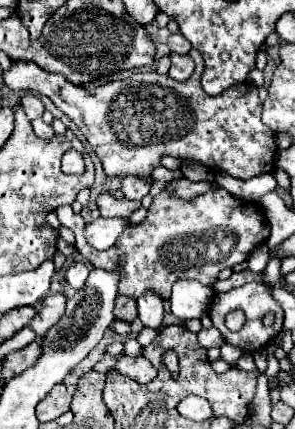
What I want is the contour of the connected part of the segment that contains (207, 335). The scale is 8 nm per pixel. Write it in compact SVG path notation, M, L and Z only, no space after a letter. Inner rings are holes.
M214 326L212 328L202 328L198 332L198 344L202 348L212 348L212 346L220 348L224 344L224 338L222 338L222 334L218 334L218 330Z

